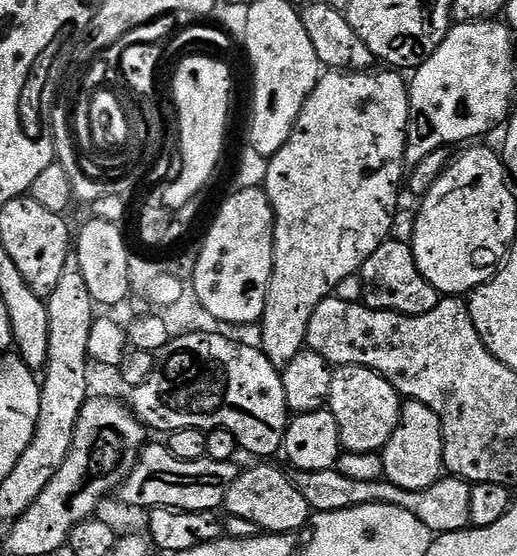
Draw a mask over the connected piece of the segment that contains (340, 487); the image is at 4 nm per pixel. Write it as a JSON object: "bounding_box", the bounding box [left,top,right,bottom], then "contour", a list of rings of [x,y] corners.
{"bounding_box":[291,469,472,535],"contour":[[[336,469],[326,471],[302,471],[295,470],[291,474],[294,487],[302,491],[302,499],[306,499],[309,510],[312,513],[325,513],[326,511],[346,511],[350,507],[362,507],[370,503],[382,503],[402,507],[414,515],[414,519],[422,519],[426,523],[429,533],[439,535],[441,533],[463,533],[471,526],[470,519],[470,491],[472,485],[461,477],[451,475],[441,476],[423,491],[406,491],[386,479],[360,482],[358,479],[350,479],[342,475]]]}

